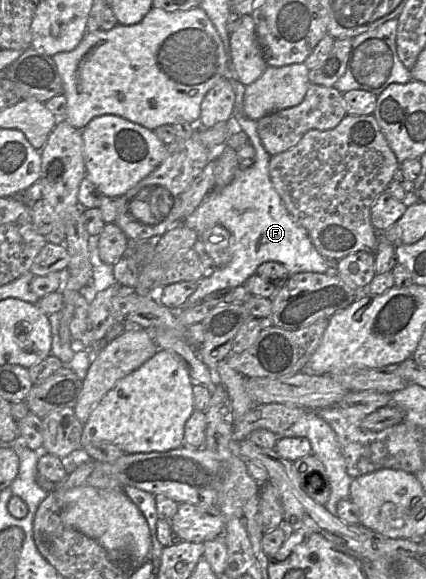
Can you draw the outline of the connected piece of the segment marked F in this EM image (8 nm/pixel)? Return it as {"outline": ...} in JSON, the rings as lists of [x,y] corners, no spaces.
{"outline":[[[229,77],[235,92],[234,124],[245,132],[249,143],[256,151],[255,163],[241,168],[227,186],[211,191],[197,209],[181,223],[200,236],[208,229],[221,225],[233,237],[233,255],[230,262],[218,268],[211,276],[203,277],[196,291],[175,313],[202,303],[209,294],[225,288],[237,287],[253,274],[264,262],[275,261],[283,264],[290,275],[301,272],[328,273],[334,262],[322,256],[314,247],[307,231],[297,224],[287,211],[281,197],[275,190],[269,175],[271,155],[265,150],[257,132],[257,123],[243,114],[245,87],[235,77]]]}

